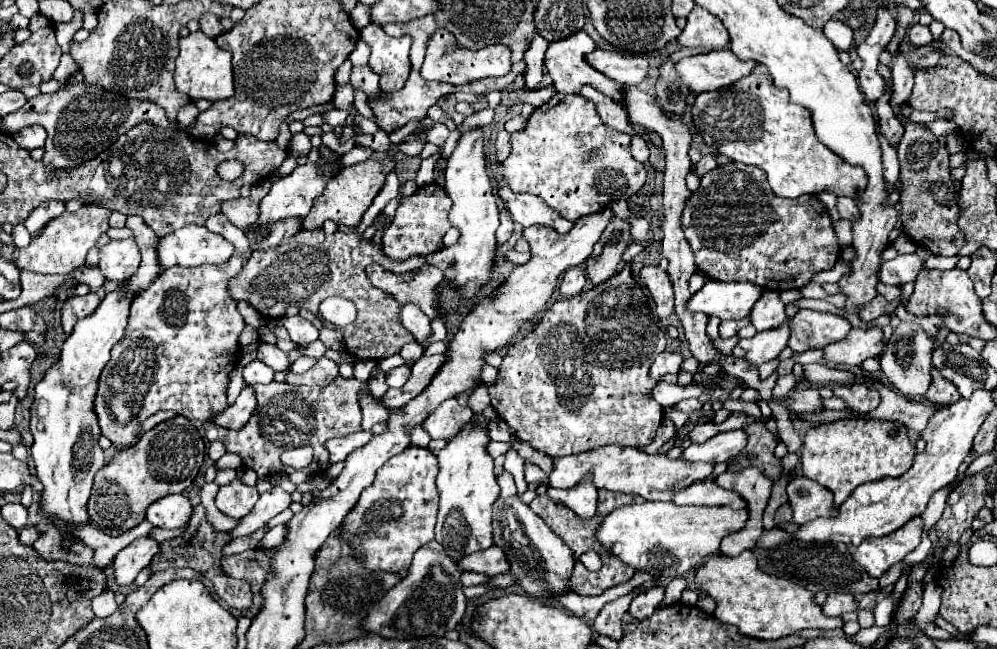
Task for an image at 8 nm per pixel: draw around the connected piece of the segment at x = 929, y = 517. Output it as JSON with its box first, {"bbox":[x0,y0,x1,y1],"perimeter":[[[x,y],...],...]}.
{"bbox":[922,479,958,533],"perimeter":[[[955,479],[950,485],[946,486],[946,489],[940,489],[938,493],[932,495],[926,511],[922,513],[922,521],[924,521],[924,533],[928,533],[932,529],[932,525],[940,519],[942,511],[944,511],[944,503],[946,503],[946,497],[950,493],[950,489],[954,489],[958,486],[958,481]]]}

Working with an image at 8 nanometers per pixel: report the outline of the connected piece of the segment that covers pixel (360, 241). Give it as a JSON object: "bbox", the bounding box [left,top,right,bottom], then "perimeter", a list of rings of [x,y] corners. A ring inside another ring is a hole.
{"bbox":[228,229,414,359],"perimeter":[[[302,229],[294,237],[282,241],[278,247],[252,251],[242,271],[230,279],[228,291],[232,299],[250,303],[262,317],[280,319],[286,315],[286,307],[296,305],[312,313],[318,311],[320,301],[332,295],[346,297],[356,303],[358,317],[352,325],[342,327],[346,351],[358,359],[388,357],[400,353],[400,349],[414,341],[410,331],[400,321],[402,305],[388,293],[370,285],[362,267],[380,263],[390,269],[390,259],[378,249],[374,239],[364,239],[360,233],[332,233],[326,235],[322,229]]]}

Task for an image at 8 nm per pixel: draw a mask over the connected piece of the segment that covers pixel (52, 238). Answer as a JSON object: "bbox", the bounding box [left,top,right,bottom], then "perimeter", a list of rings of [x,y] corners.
{"bbox":[12,205,110,275],"perimeter":[[[82,205],[76,213],[64,211],[60,217],[50,221],[42,235],[34,237],[26,249],[16,249],[12,255],[12,263],[20,269],[28,269],[34,273],[52,273],[52,275],[68,275],[86,263],[86,253],[96,245],[98,237],[108,231],[110,209],[98,205]]]}

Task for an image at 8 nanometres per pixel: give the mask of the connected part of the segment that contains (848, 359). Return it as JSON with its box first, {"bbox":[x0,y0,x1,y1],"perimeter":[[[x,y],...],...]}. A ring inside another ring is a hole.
{"bbox":[824,327,884,365],"perimeter":[[[880,327],[852,329],[842,341],[824,347],[826,361],[842,365],[860,365],[884,351],[884,333]]]}

